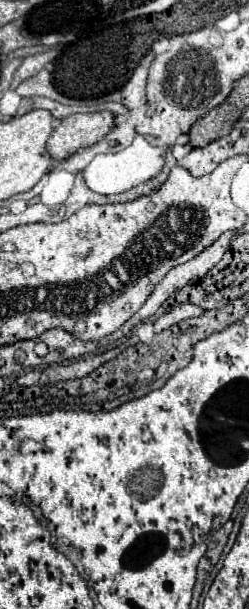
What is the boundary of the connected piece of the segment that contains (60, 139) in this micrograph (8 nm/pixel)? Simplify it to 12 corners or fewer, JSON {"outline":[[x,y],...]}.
{"outline":[[112,112],[72,114],[46,148],[54,160],[100,142]]}

